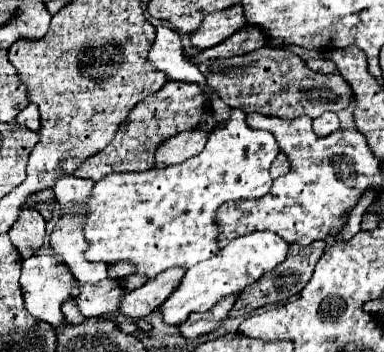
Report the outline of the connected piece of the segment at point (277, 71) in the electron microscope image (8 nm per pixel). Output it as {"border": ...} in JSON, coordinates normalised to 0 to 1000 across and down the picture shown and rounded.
{"border":[[[695,128],[643,156],[529,173],[508,185],[539,219],[544,247],[555,247],[596,304],[617,304],[638,321],[664,315],[732,338],[768,338],[784,327],[805,327],[820,338],[846,315],[883,321],[904,310],[919,281],[914,241],[883,207],[867,213],[815,207],[768,151],[727,134]]]}

